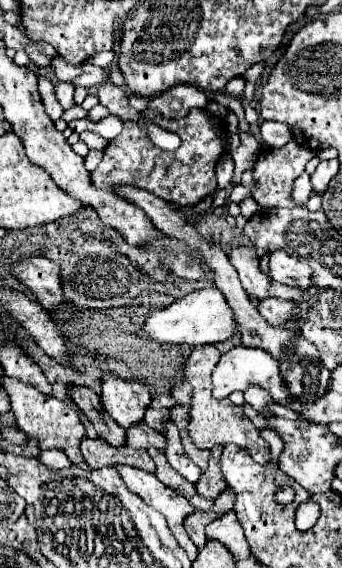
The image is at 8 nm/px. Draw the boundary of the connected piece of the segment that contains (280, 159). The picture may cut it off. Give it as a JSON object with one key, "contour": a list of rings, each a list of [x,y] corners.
{"contour":[[[290,141],[286,143],[284,147],[280,149],[270,149],[270,151],[264,151],[258,161],[254,163],[254,181],[256,185],[252,187],[252,199],[260,205],[260,207],[292,207],[296,205],[292,201],[292,185],[294,185],[294,179],[298,175],[304,173],[304,167],[306,163],[316,155],[316,151],[310,151],[302,145],[298,145],[296,141]]]}

